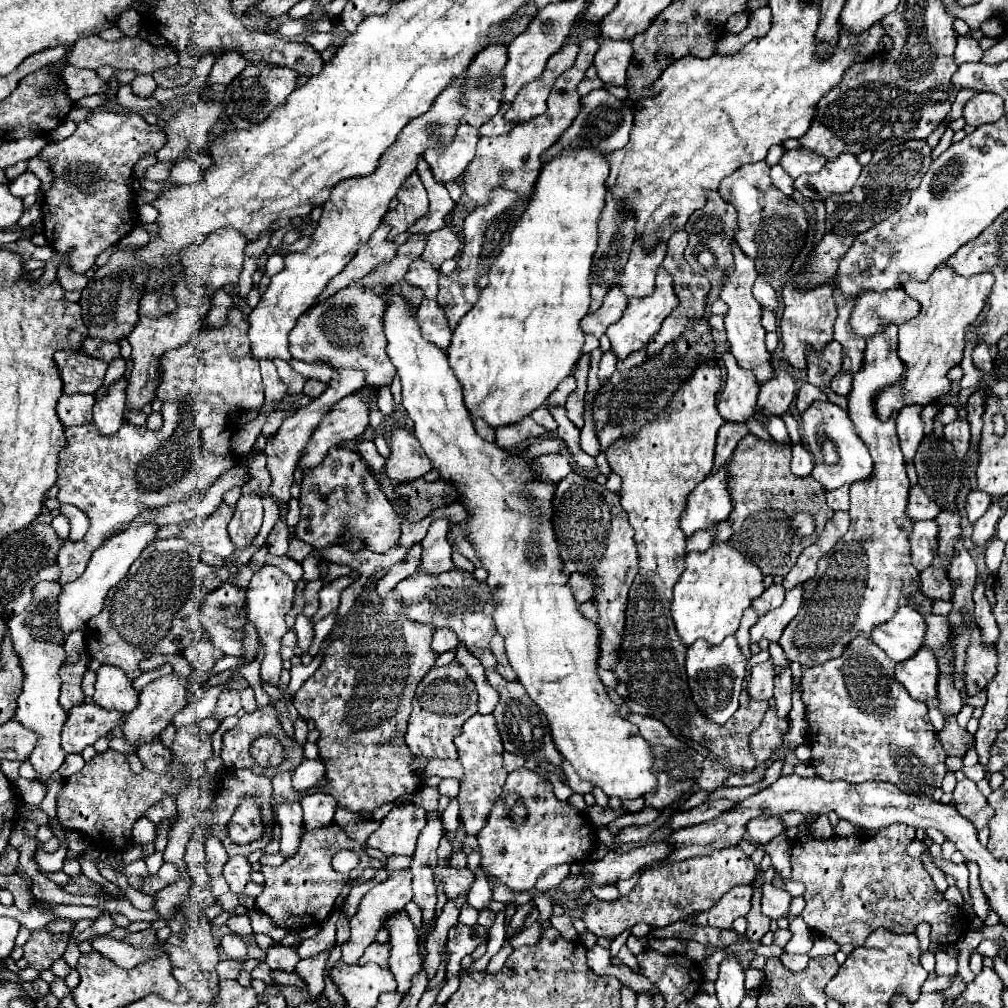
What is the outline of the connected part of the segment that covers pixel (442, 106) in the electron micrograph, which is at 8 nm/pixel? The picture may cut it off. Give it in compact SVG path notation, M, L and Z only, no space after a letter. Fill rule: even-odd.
M466 70L458 78L454 78L454 82L446 86L446 90L442 90L434 106L430 108L430 112L426 112L422 118L414 118L414 122L410 122L402 130L402 134L398 136L398 142L386 152L378 170L374 170L368 176L346 178L332 188L330 200L322 206L322 218L318 222L318 228L312 232L312 242L304 250L300 252L284 250L282 254L284 270L270 278L266 292L262 294L258 306L252 310L248 318L252 358L256 360L292 358L288 352L288 334L294 328L298 316L302 316L310 306L314 306L318 294L324 290L328 280L334 278L354 258L354 254L364 242L368 242L368 238L374 234L384 214L388 212L390 200L396 196L406 176L410 176L416 170L418 158L428 148L442 152L454 140L458 122L466 114L466 106L462 104L464 80L466 80ZM430 122L434 122L438 130L430 130Z

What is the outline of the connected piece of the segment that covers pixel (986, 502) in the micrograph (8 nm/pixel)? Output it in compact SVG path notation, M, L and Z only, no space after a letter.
M970 490L970 494L966 496L966 512L968 512L968 520L974 524L992 504L992 498L986 492L980 490Z

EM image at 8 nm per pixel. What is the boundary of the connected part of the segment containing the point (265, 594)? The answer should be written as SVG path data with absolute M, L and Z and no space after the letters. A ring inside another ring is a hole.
M262 566L250 580L250 586L246 590L248 596L248 618L252 620L256 632L258 632L258 644L264 648L264 658L260 666L260 676L268 684L278 684L280 672L282 672L282 658L280 658L280 648L282 648L282 636L288 632L284 616L292 608L292 598L294 598L294 582L288 578L286 572L282 572L276 566Z

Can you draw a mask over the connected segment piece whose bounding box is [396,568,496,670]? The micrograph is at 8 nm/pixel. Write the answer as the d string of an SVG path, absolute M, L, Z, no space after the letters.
M452 568L444 574L422 574L416 572L410 578L398 582L396 590L404 598L404 612L410 620L432 622L434 628L450 628L456 632L458 640L470 654L474 654L486 670L496 668L494 654L490 652L490 638L496 634L492 620L494 600L486 582L478 582L470 572L460 572Z

